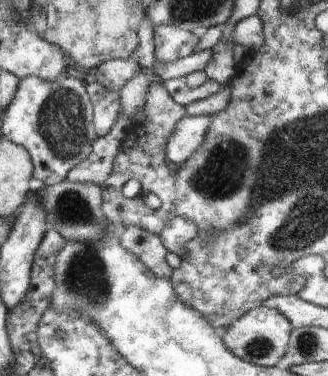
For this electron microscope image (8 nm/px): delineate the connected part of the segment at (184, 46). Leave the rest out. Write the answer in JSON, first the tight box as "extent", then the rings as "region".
{"extent":[153,24,198,62],"region":[[[173,24],[156,25],[153,34],[155,56],[160,62],[176,62],[193,52],[198,39],[194,33]]]}

